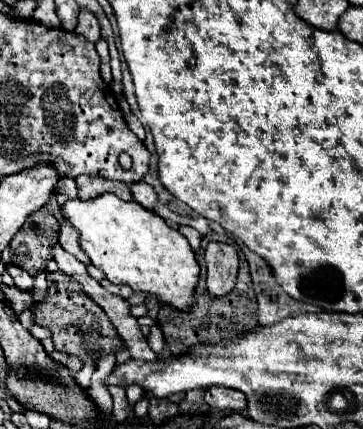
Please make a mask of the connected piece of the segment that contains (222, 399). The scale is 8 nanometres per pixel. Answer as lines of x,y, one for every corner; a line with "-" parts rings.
210,387
204,395
204,401
214,407
214,409
222,409
222,411
244,411
246,409
246,397
240,391
234,389
224,389
224,387

